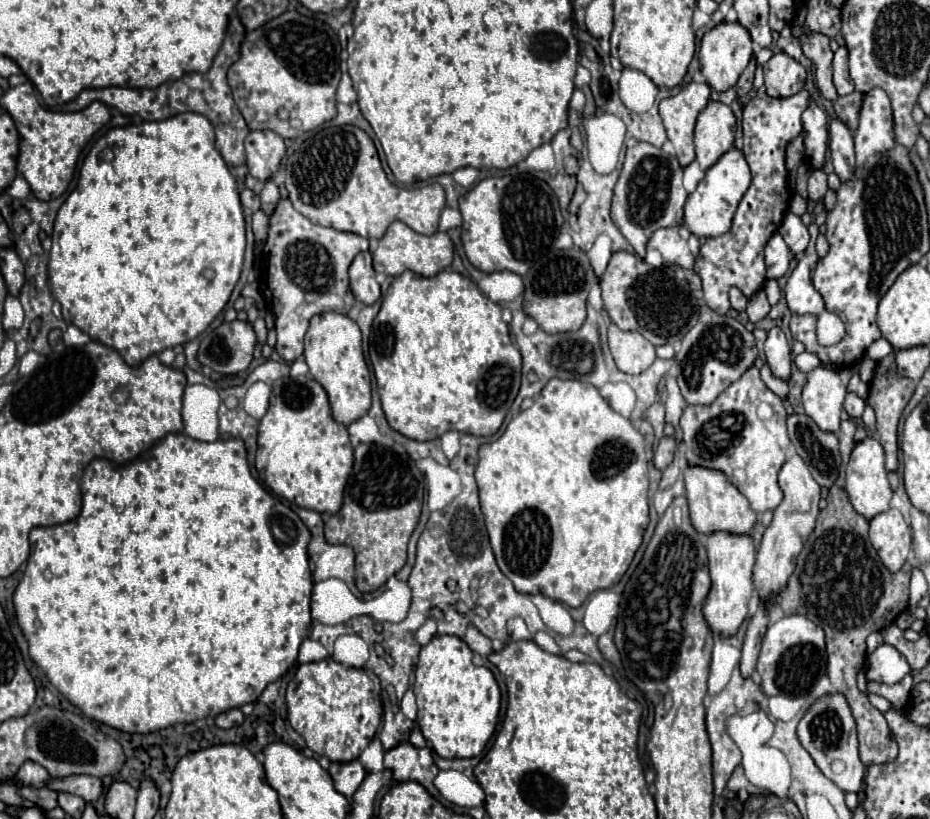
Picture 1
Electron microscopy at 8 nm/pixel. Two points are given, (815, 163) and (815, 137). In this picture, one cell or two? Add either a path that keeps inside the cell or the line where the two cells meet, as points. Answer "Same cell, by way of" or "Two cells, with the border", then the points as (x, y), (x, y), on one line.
Same cell, by way of (818, 150)

